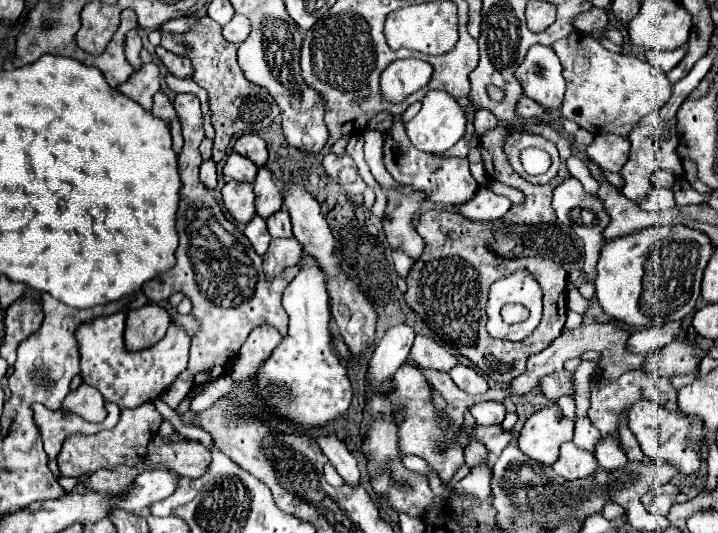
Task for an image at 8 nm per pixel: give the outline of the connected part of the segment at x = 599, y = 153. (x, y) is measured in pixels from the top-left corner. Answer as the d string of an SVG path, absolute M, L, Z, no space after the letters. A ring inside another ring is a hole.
M597 134L593 144L587 148L587 156L597 162L601 170L619 172L629 160L629 140L615 134Z

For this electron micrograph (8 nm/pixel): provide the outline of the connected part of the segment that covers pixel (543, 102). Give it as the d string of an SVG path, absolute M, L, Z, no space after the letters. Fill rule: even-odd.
M535 44L515 70L515 78L527 98L537 102L547 114L553 114L561 108L565 94L565 80L561 72L563 68L553 48Z

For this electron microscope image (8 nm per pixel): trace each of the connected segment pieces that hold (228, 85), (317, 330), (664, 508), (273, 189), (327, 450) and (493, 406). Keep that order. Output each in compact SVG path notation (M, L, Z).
M201 16L193 30L187 30L187 32L175 34L175 36L163 34L161 46L165 50L171 50L177 56L183 56L183 58L187 56L195 68L193 80L209 92L211 123L217 132L212 147L212 159L215 160L215 164L219 164L223 160L225 150L233 136L241 136L245 132L259 132L269 126L269 92L265 92L263 88L245 80L245 76L237 64L237 48L235 48L235 44L223 40L221 26L215 24L215 20L211 20L209 16Z
M303 254L299 262L299 274L287 286L283 294L285 310L289 314L289 336L281 340L281 344L273 350L271 358L261 366L255 376L259 394L267 406L275 408L275 416L283 416L287 420L295 420L299 426L323 426L325 422L339 418L351 404L351 384L347 380L347 368L339 364L339 358L331 352L331 334L329 334L329 294L325 274L321 272L315 258Z
M667 494L667 496L657 496L653 500L653 504L659 508L659 514L663 514L663 516L669 514L669 508L675 504L675 496L677 494Z
M259 168L257 178L255 178L255 210L257 210L257 216L267 220L281 206L283 206L281 188L271 180L269 170Z
M317 434L317 444L347 484L359 484L359 468L345 442L335 434Z
M501 402L475 404L475 408L471 408L471 416L475 418L477 424L483 424L483 426L501 424L505 418L505 406Z

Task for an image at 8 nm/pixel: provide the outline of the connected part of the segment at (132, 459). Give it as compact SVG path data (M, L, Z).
M153 402L141 404L139 408L127 408L121 412L121 420L117 424L117 430L103 430L97 434L73 434L65 438L65 444L57 456L59 472L61 476L83 476L87 472L99 470L99 468L113 468L119 464L129 464L137 466L145 454L147 454L147 444L149 440L157 434L159 426L163 422L163 416L157 412Z

